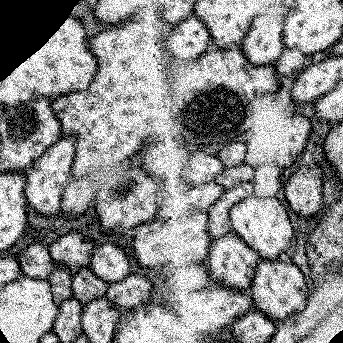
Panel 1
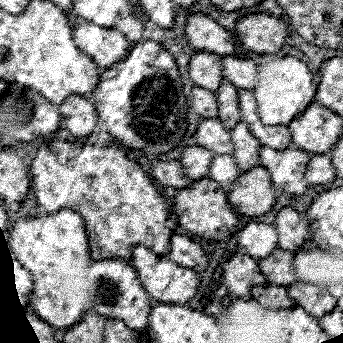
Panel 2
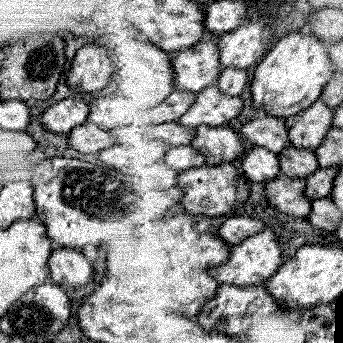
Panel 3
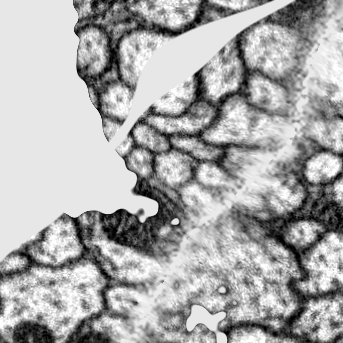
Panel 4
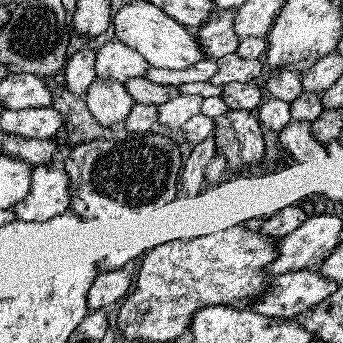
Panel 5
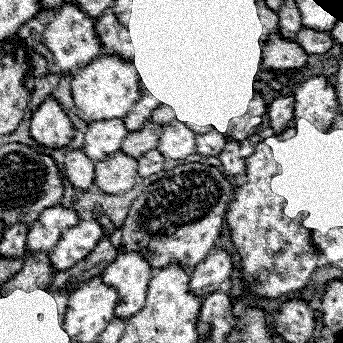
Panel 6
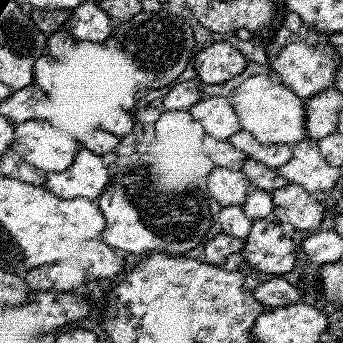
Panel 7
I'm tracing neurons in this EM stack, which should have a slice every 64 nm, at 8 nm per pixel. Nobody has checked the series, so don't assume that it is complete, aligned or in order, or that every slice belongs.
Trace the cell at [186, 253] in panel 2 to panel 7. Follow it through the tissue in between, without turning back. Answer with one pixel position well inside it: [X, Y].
[278, 292]

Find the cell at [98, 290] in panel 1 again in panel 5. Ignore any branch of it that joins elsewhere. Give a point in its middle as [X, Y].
[308, 105]

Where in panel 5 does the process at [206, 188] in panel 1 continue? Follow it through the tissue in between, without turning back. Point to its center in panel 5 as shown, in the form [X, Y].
[204, 88]

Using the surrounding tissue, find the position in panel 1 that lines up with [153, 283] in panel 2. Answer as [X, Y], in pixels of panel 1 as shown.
[38, 176]

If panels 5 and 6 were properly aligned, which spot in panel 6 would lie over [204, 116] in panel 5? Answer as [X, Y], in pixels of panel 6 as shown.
[200, 139]

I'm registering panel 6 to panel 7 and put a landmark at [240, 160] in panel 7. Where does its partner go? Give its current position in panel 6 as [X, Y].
[154, 119]

